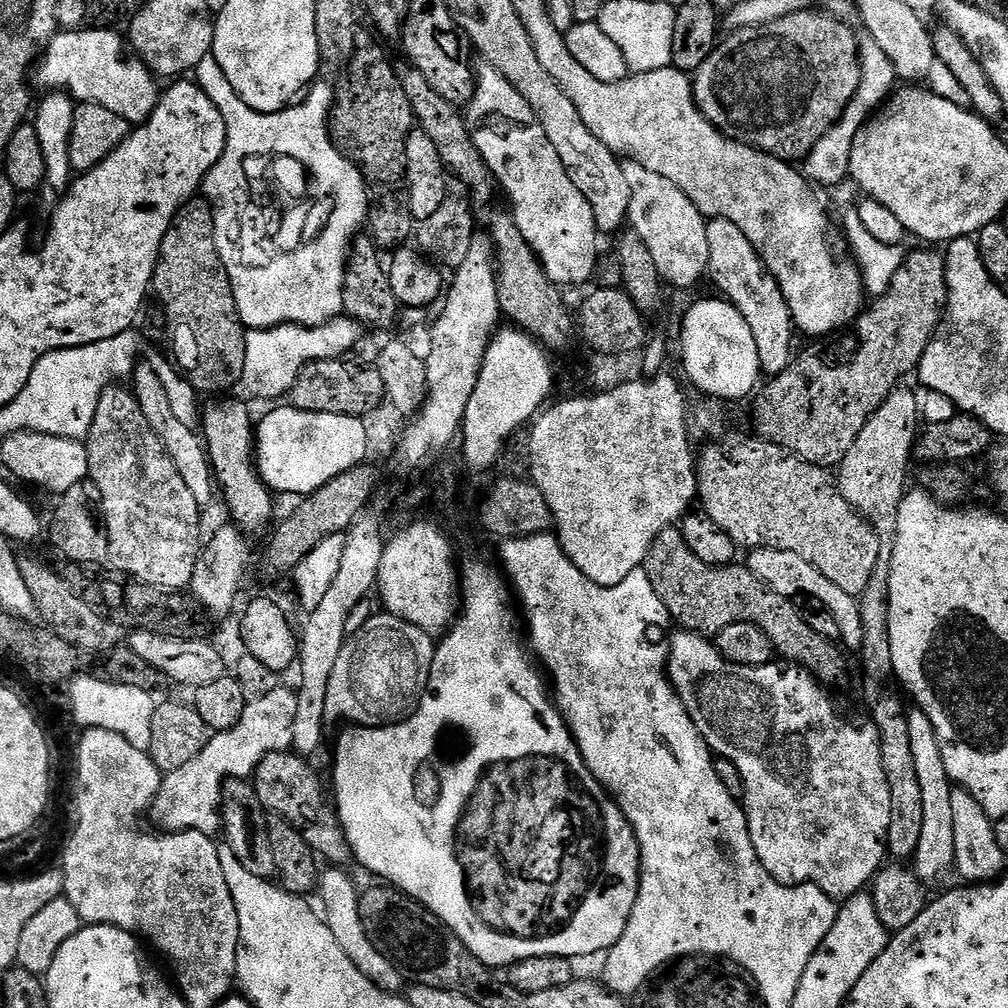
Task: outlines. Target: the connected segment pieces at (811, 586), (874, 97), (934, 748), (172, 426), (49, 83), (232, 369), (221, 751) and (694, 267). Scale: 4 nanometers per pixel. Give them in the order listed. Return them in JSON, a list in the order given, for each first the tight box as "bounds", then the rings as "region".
[{"bounds":[747,548,863,649],"region":[[[753,548],[747,553],[747,556],[747,568],[767,588],[789,598],[809,596],[812,602],[815,602],[830,614],[834,614],[834,622],[838,622],[838,630],[840,631],[842,644],[845,649],[863,649],[862,614],[860,613],[860,602],[857,597],[846,594],[846,590],[841,590],[839,586],[834,586],[834,582],[830,582],[830,578],[826,578],[826,574],[822,574],[822,570],[818,570],[813,564],[806,562],[806,558],[798,558],[798,554],[790,554],[790,550]]]},{"bounds":[802,43,898,188],"region":[[[869,43],[867,45],[867,47],[865,47],[863,49],[863,51],[861,51],[861,54],[860,54],[860,85],[858,86],[858,90],[856,91],[854,96],[848,100],[848,105],[846,106],[846,110],[844,111],[844,113],[840,116],[840,120],[836,123],[835,126],[832,127],[832,129],[825,136],[823,136],[821,138],[821,140],[819,140],[819,142],[817,142],[812,147],[812,149],[810,150],[810,154],[808,156],[804,157],[804,159],[802,161],[802,171],[803,171],[804,175],[808,177],[809,181],[811,181],[811,183],[813,185],[821,186],[820,184],[825,184],[826,187],[832,188],[835,186],[835,184],[840,184],[843,182],[843,180],[847,181],[849,179],[849,176],[850,176],[850,150],[854,146],[854,138],[860,132],[860,129],[863,128],[864,125],[867,124],[868,121],[872,119],[872,117],[873,117],[874,113],[877,111],[877,109],[879,109],[881,107],[881,105],[883,105],[885,103],[885,101],[887,101],[889,99],[889,97],[891,97],[894,89],[897,87],[897,84],[898,84],[898,77],[896,75],[896,71],[894,70],[894,66],[890,62],[890,58],[886,58],[886,54],[882,54],[882,50],[879,48],[879,46],[877,46],[877,44]]]},{"bounds":[907,710,954,882],"region":[[[919,710],[907,713],[910,728],[910,751],[914,754],[914,771],[918,774],[918,787],[922,790],[922,838],[914,857],[914,871],[920,880],[931,882],[953,871],[954,858],[954,810],[950,794],[954,787],[946,774],[946,762],[942,762],[942,750],[938,746],[938,734],[930,726],[930,718]]]},{"bounds":[130,363,214,506],"region":[[[137,363],[136,370],[130,377],[130,387],[138,398],[138,406],[142,406],[142,414],[146,414],[146,422],[150,422],[150,426],[154,430],[154,434],[158,434],[162,446],[166,446],[166,454],[170,454],[174,466],[178,466],[178,474],[182,474],[187,488],[190,489],[190,494],[194,494],[194,502],[208,506],[212,500],[214,475],[201,433],[196,428],[184,425],[182,418],[178,418],[174,414],[170,397],[166,395],[166,386],[162,386],[162,378],[156,372],[156,364],[144,363]]]},{"bounds":[34,26,162,126],"region":[[[108,26],[57,31],[35,65],[34,84],[37,89],[63,90],[80,104],[106,106],[106,110],[126,118],[128,125],[139,126],[154,114],[156,105],[160,103],[162,88],[155,84],[154,73],[143,60],[131,60],[124,53],[125,37],[112,31],[116,30]]]},{"bounds":[152,198,246,394],"region":[[[193,198],[176,211],[170,230],[166,230],[166,238],[162,238],[152,288],[155,299],[168,318],[170,349],[176,355],[175,363],[196,387],[197,393],[224,394],[227,388],[228,391],[235,389],[242,378],[242,370],[246,370],[246,329],[234,302],[234,290],[230,286],[226,266],[222,266],[222,258],[218,254],[218,242],[214,242],[214,214],[207,199]]]},{"bounds":[150,686,298,837],"region":[[[281,686],[270,690],[257,700],[249,699],[248,705],[242,710],[242,718],[238,718],[238,726],[225,732],[209,735],[202,754],[190,758],[186,766],[173,772],[163,773],[160,789],[150,809],[150,820],[157,824],[157,829],[168,834],[183,834],[185,832],[201,832],[207,836],[215,837],[221,831],[220,809],[224,803],[225,780],[248,780],[255,777],[256,767],[266,758],[268,752],[286,752],[292,748],[294,738],[294,718],[298,714],[298,698],[293,689]]]},{"bounds":[622,160,710,288],"region":[[[624,160],[622,174],[626,174],[626,182],[630,182],[630,210],[628,224],[646,242],[654,263],[658,265],[660,276],[669,284],[678,288],[692,288],[700,279],[709,275],[710,238],[708,237],[708,220],[662,174],[654,174],[654,170],[646,170],[637,160]]]}]

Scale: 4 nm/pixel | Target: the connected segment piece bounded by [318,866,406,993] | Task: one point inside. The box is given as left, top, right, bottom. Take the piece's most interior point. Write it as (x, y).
(342, 915)

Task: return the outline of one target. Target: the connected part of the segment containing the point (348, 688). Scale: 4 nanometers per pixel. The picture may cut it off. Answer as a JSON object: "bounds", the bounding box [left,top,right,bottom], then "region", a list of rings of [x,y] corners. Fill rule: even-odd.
{"bounds":[326,614,436,728],"region":[[[373,614],[366,622],[366,626],[362,626],[362,630],[358,630],[358,634],[347,637],[342,646],[342,654],[338,654],[338,662],[334,662],[334,670],[330,670],[330,686],[326,686],[326,717],[332,720],[348,720],[349,725],[359,726],[361,728],[389,728],[392,724],[400,724],[403,720],[408,720],[418,710],[418,706],[422,702],[424,692],[428,688],[430,682],[430,670],[434,662],[434,654],[436,653],[436,644],[433,637],[426,634],[426,630],[418,630],[418,626],[414,626],[410,622],[406,622],[397,616],[389,616],[387,614]]]}

